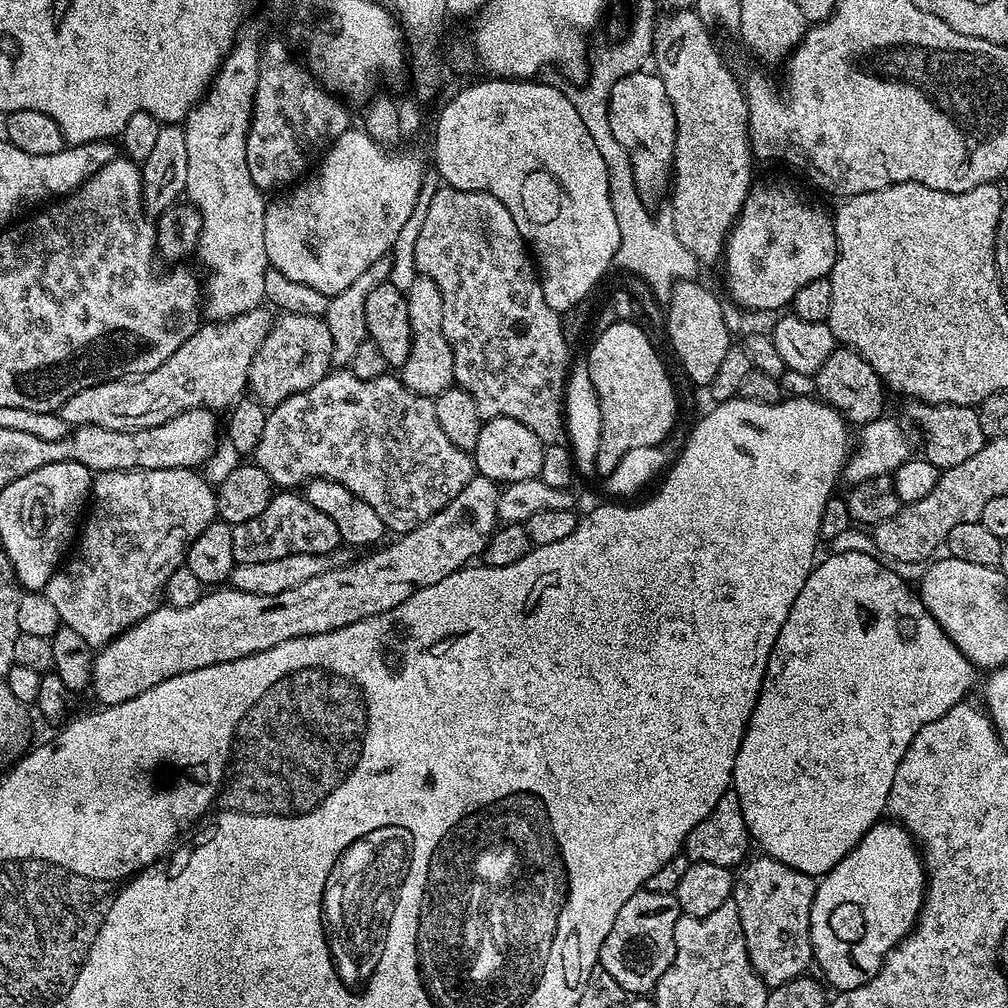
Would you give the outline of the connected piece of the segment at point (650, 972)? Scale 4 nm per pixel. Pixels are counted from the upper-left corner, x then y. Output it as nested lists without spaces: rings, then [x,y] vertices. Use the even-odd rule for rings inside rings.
[[[659,890],[635,892],[618,910],[618,918],[600,947],[599,967],[605,968],[607,979],[618,982],[628,994],[648,994],[655,989],[665,969],[676,953],[674,926],[682,913],[676,906],[675,895]]]

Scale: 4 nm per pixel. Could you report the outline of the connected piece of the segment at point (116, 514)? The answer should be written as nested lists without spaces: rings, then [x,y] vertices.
[[[134,468],[131,472],[102,472],[91,481],[92,509],[80,532],[84,553],[68,565],[57,567],[42,589],[58,610],[61,625],[82,634],[89,649],[103,648],[158,607],[156,599],[161,599],[170,574],[185,563],[192,540],[217,519],[213,485],[208,485],[200,474],[190,468]]]

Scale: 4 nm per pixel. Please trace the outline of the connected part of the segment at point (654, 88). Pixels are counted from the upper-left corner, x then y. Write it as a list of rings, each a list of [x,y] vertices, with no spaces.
[[[641,70],[629,76],[617,79],[611,86],[612,96],[607,97],[609,114],[614,125],[614,138],[622,144],[632,163],[634,180],[640,190],[660,188],[664,179],[669,179],[673,171],[673,156],[675,154],[676,114],[671,100],[667,97],[662,78],[655,71]]]

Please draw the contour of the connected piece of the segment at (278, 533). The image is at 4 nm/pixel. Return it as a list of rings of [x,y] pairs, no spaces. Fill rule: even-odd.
[[[280,490],[258,514],[258,518],[250,518],[250,522],[231,525],[233,536],[233,558],[236,564],[253,564],[254,562],[270,562],[274,558],[286,558],[290,554],[318,554],[327,556],[341,547],[338,526],[322,514],[322,510],[314,510],[303,494],[292,490]]]

